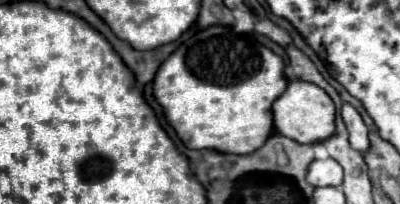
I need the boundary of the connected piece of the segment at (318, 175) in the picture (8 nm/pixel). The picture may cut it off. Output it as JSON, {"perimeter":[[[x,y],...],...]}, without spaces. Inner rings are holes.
{"perimeter":[[[332,158],[314,160],[308,166],[306,180],[312,186],[340,186],[342,184],[342,166]]]}

